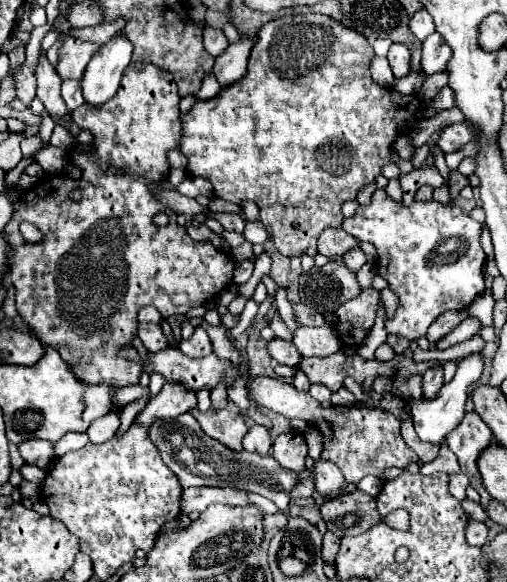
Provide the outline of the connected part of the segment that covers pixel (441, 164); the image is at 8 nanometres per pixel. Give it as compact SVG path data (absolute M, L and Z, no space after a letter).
M430 145L430 149L432 149L434 157L436 157L436 169L440 171L440 175L442 175L444 178L444 184L448 185L450 171L448 171L448 167L446 167L446 161L444 161L444 153L438 149L438 145Z

